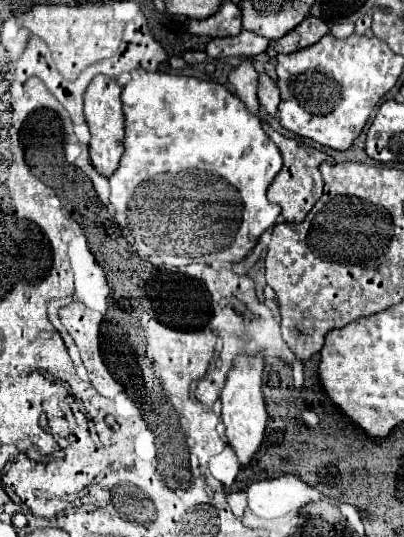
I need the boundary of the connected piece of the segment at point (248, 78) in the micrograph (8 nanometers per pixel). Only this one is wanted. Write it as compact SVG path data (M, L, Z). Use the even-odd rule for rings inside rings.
M244 62L240 66L236 66L230 76L228 76L230 84L236 88L238 98L246 104L246 108L250 112L254 112L254 116L260 114L260 102L258 102L258 72L254 70L254 66L250 62Z

